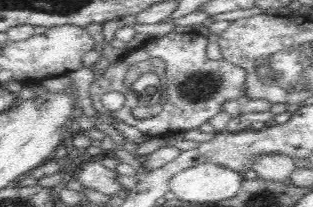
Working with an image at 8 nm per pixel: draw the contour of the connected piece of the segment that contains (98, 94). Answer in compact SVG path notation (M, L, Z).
M172 31L169 34L156 37L152 42L144 45L144 48L137 49L131 53L125 53L124 57L120 59L120 62L107 67L102 76L98 76L89 87L90 96L94 108L98 112L108 113L108 110L104 108L101 101L104 94L108 92L121 92L124 94L128 88L124 84L126 78L126 72L135 63L148 60L148 58L160 58L166 62L166 88L164 90L163 109L156 115L150 118L138 118L133 114L133 110L126 110L122 112L114 111L109 112L118 120L122 120L128 126L134 126L136 130L140 130L142 134L146 134L149 137L166 137L176 133L183 133L186 130L198 130L200 126L210 122L216 114L224 111L223 105L226 101L240 100L242 103L247 100L247 90L245 87L247 74L241 66L236 66L230 62L226 62L224 59L212 60L206 55L207 39L204 35L197 34L196 32L190 33L178 33Z

